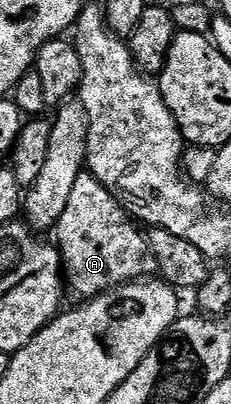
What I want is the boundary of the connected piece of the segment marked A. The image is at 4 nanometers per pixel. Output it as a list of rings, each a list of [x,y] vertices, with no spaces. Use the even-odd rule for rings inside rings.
[[[88,171],[81,173],[55,230],[68,292],[70,289],[81,297],[77,299],[92,299],[120,285],[128,285],[130,281],[156,274],[157,260],[149,246],[149,238],[140,231],[138,222],[129,216],[106,185],[96,181]]]

